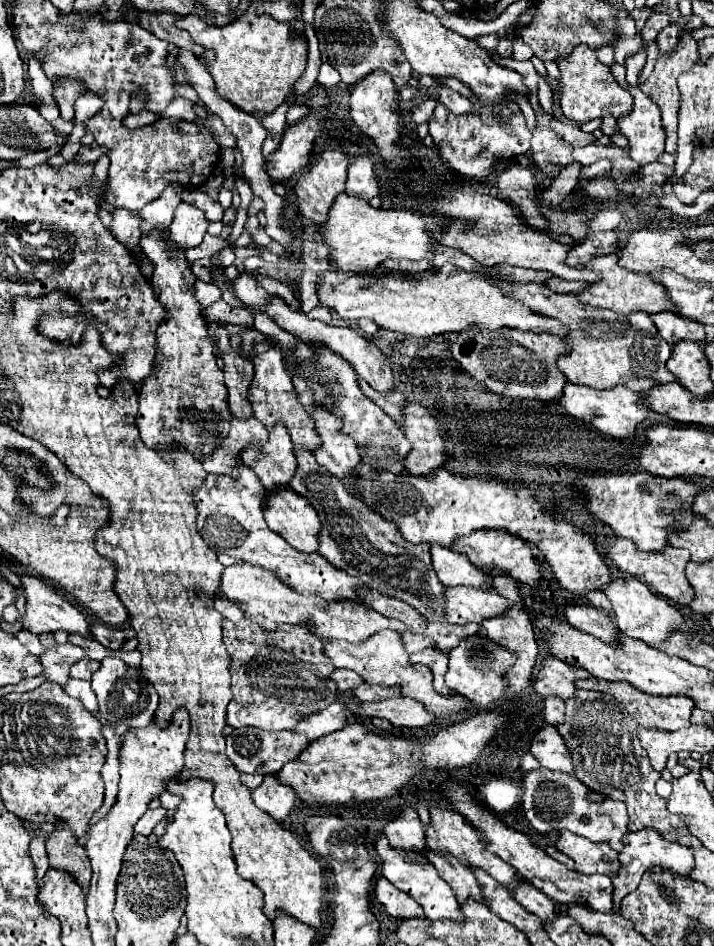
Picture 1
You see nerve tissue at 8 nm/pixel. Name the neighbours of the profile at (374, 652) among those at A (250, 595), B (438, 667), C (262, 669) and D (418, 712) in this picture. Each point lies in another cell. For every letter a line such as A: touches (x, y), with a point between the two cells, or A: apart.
A: touches (362, 640)
B: touches (432, 677)
C: touches (327, 656)
D: touches (422, 705)

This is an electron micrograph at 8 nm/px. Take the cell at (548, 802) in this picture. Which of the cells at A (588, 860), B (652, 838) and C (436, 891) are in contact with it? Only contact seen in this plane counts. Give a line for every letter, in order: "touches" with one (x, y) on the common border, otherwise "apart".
A: touches (590, 838)
B: touches (623, 842)
C: apart

